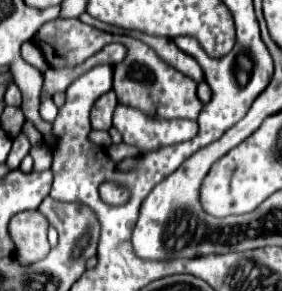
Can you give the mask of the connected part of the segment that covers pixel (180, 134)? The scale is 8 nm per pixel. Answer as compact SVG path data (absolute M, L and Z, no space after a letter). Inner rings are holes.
M126 105L116 107L114 127L122 133L126 145L134 145L140 149L140 155L194 139L198 133L196 121L152 121L138 109Z

